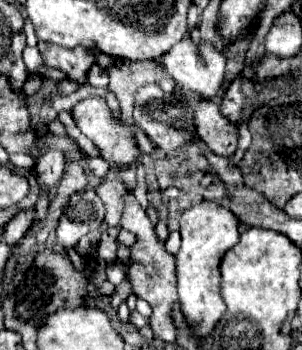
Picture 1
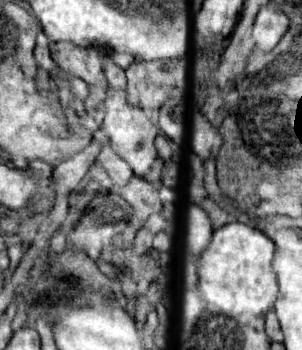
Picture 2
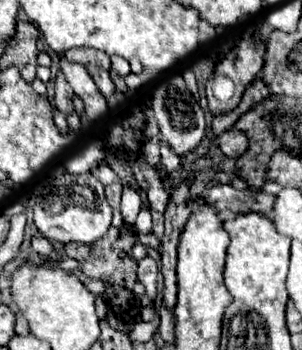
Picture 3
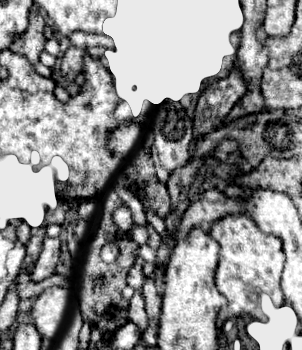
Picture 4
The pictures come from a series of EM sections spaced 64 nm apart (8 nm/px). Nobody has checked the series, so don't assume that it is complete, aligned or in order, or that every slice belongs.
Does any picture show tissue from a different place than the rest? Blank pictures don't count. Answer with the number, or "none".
none

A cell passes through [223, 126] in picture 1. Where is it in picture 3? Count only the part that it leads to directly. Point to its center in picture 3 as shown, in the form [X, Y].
[234, 144]

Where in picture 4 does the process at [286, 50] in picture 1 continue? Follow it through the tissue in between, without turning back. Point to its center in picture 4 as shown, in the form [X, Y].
[281, 5]

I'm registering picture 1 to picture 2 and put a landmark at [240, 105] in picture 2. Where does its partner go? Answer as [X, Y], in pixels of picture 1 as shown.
[268, 108]

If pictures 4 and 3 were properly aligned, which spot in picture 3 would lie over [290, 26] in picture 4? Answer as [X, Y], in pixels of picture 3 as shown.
[296, 16]

